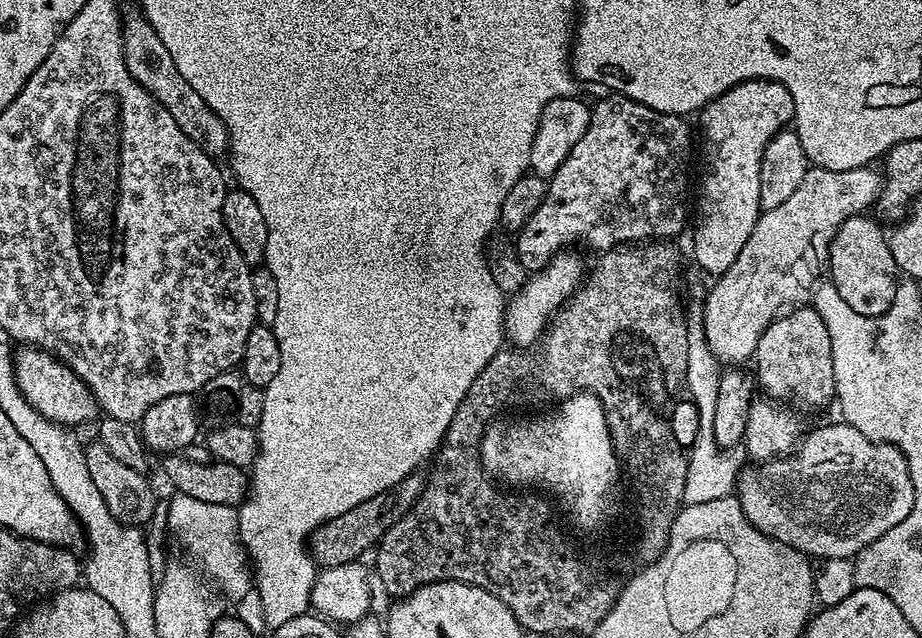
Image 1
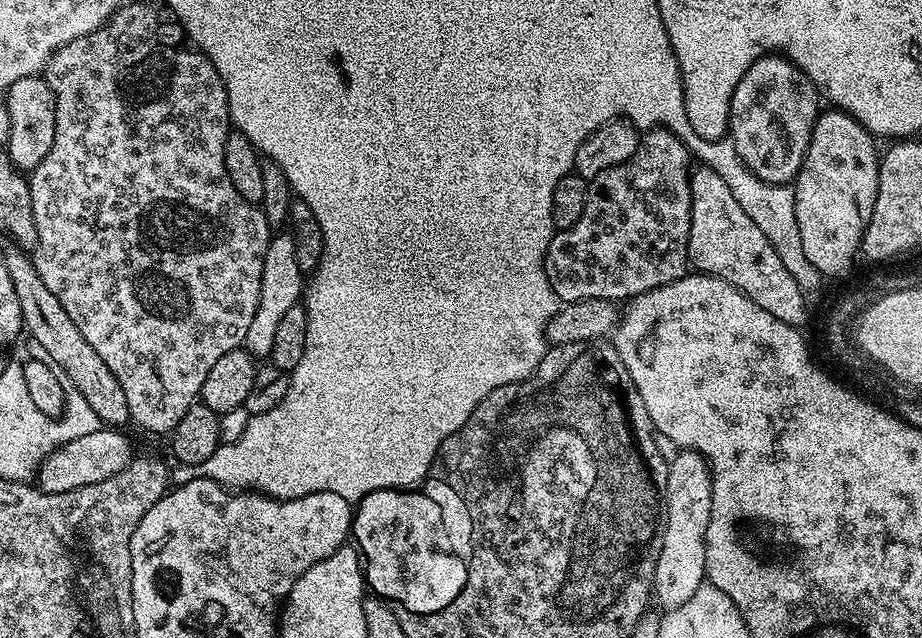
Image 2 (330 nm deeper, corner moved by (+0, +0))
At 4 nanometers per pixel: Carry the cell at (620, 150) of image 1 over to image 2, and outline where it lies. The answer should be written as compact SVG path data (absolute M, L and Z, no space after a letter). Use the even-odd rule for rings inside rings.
M650 128L641 135L634 154L626 162L614 166L610 170L602 170L602 174L595 176L590 181L594 189L589 191L586 210L582 210L582 218L574 222L574 226L561 228L555 233L546 250L544 265L546 266L546 278L550 278L550 286L554 286L554 294L564 304L576 303L579 300L611 300L613 302L627 302L632 297L642 294L646 290L654 290L658 286L666 286L678 278L682 278L689 271L690 261L688 259L688 235L690 234L690 214L692 213L692 199L690 198L690 153L683 142L681 142L669 128Z

